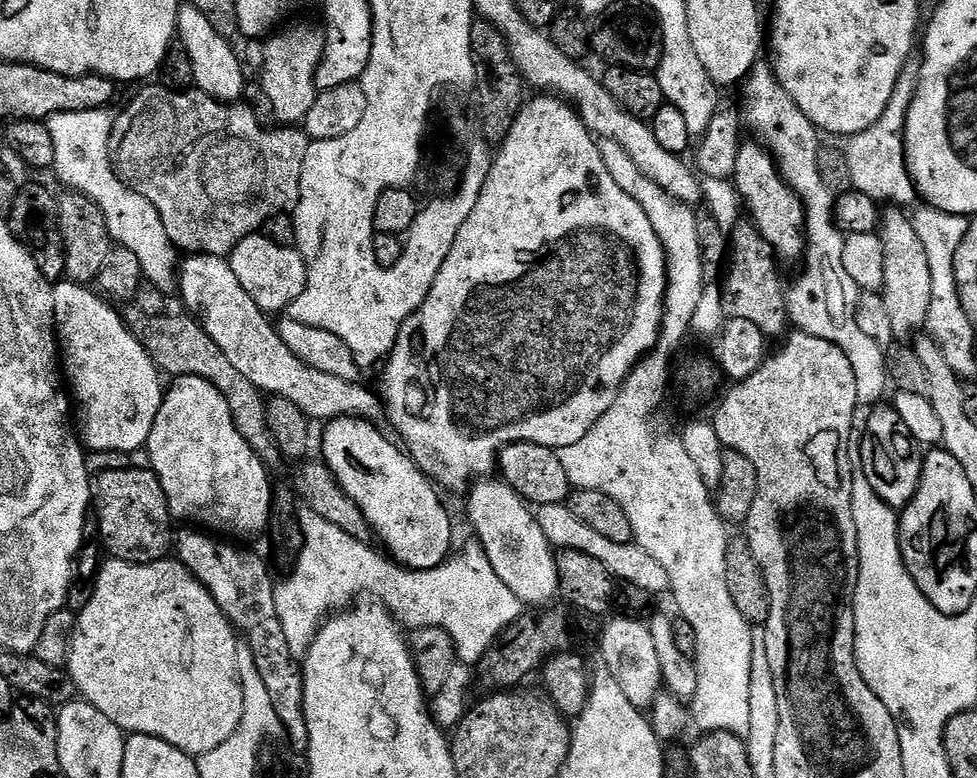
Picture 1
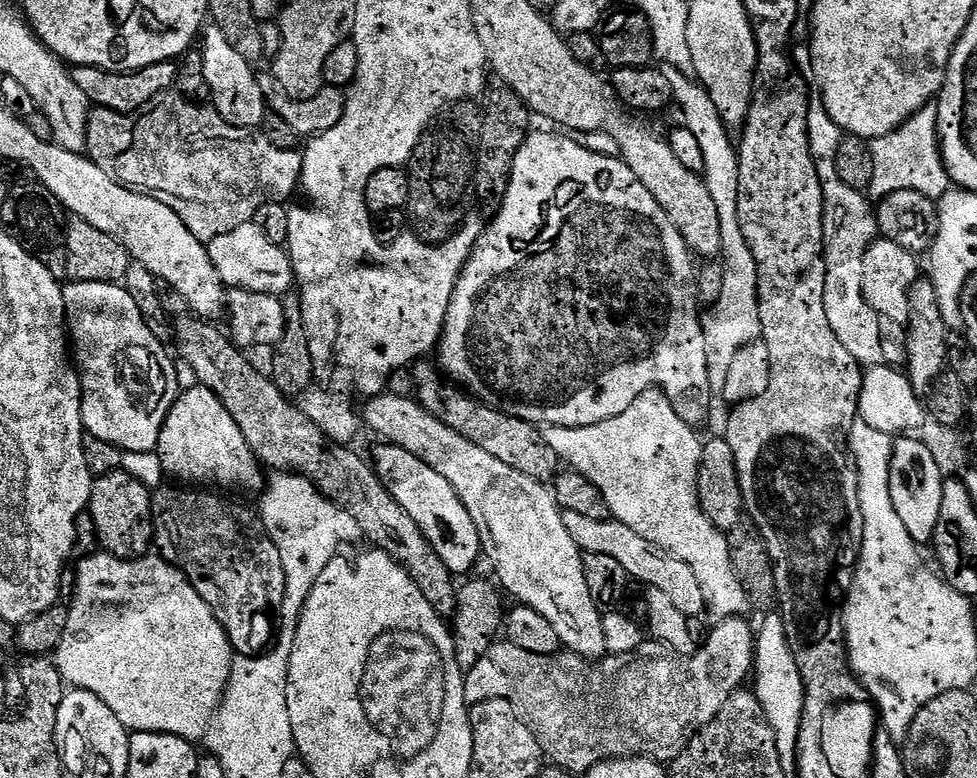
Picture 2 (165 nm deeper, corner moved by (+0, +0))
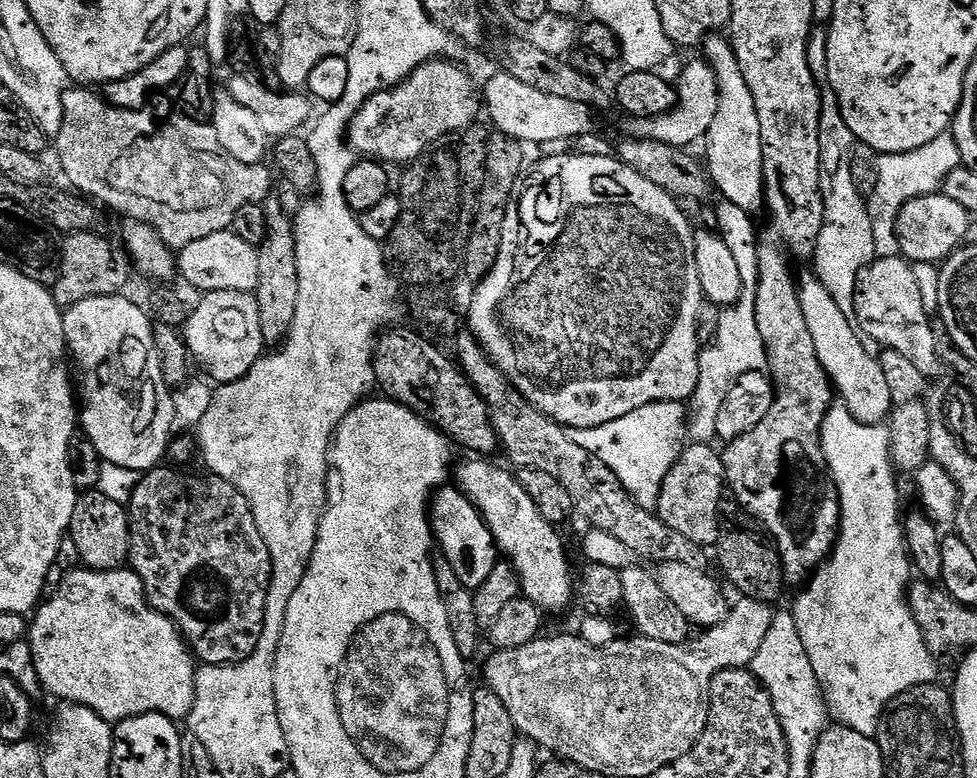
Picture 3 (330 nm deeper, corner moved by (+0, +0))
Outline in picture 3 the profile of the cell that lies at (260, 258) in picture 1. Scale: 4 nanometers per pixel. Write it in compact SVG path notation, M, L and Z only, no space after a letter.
M219 232L206 238L198 238L198 242L190 242L190 246L179 249L178 272L192 288L197 288L200 294L206 292L250 292L255 293L258 286L258 248L250 242L242 242L235 232Z

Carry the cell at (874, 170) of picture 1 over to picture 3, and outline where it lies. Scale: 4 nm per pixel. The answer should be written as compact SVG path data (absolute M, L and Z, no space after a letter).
M951 131L943 132L934 142L926 142L926 146L918 146L918 150L910 150L902 154L883 154L878 162L878 186L874 186L872 195L866 203L870 214L870 226L874 229L874 250L877 257L898 256L898 234L896 223L898 214L906 202L914 202L914 198L935 196L950 170L961 167L958 142Z

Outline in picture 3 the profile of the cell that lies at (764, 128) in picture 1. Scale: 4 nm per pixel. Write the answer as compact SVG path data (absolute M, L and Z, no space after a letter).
M824 22L813 23L808 35L808 65L810 74L814 74L814 82L820 88L820 125L818 126L818 142L820 143L820 193L824 199L824 221L822 230L816 239L814 249L814 275L820 279L822 286L830 290L830 298L838 302L838 310L852 318L855 314L853 300L855 298L855 283L858 282L858 274L866 265L877 259L874 250L874 229L870 226L870 214L866 197L854 186L854 177L850 175L850 158L852 157L852 147L858 141L856 135L846 126L846 118L842 118L842 110L838 106L838 98L828 81L828 71L826 70L826 46L828 45L828 26Z

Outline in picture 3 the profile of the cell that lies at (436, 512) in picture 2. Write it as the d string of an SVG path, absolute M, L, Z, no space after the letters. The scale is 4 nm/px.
M455 486L437 488L430 501L430 523L439 555L454 566L454 574L458 574L462 586L473 590L482 586L498 563L498 549L482 514L468 497Z

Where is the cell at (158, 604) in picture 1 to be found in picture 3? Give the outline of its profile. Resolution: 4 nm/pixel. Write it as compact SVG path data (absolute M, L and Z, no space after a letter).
M77 567L75 572L67 572L64 580L51 593L52 597L45 599L35 609L30 620L30 627L26 637L32 647L34 666L38 672L38 678L45 693L57 696L57 701L69 704L85 704L90 710L94 710L100 717L109 722L128 720L131 716L141 716L157 712L171 720L183 721L194 706L194 694L196 693L196 674L198 671L197 661L192 655L192 649L188 647L185 639L180 634L179 628L169 616L163 616L156 608L148 603L144 596L144 587L138 578L138 574L127 567L115 568L112 572L93 572L90 568Z

